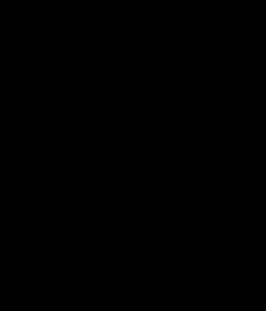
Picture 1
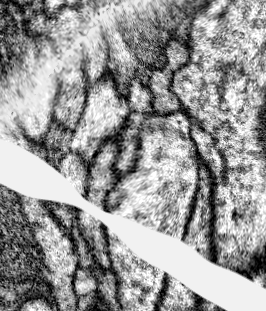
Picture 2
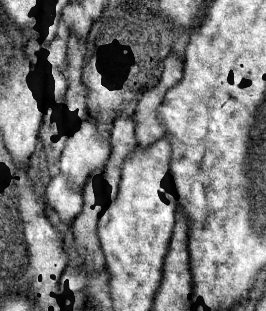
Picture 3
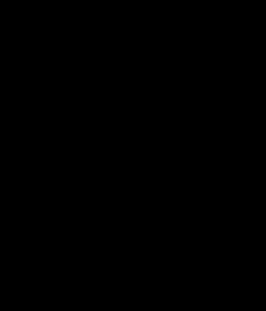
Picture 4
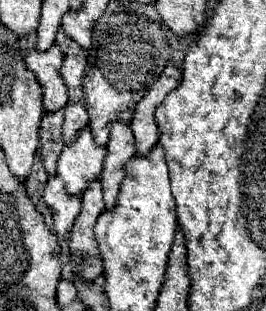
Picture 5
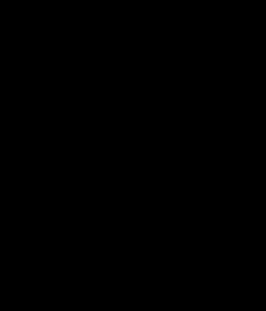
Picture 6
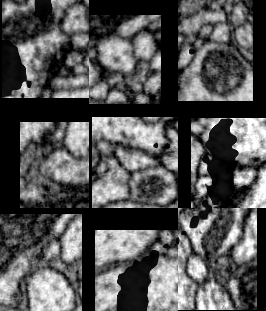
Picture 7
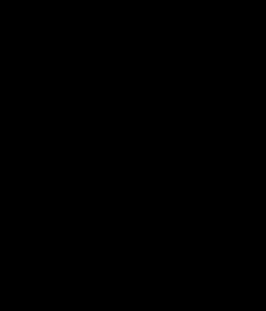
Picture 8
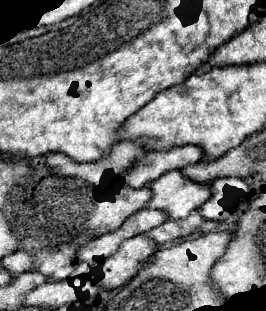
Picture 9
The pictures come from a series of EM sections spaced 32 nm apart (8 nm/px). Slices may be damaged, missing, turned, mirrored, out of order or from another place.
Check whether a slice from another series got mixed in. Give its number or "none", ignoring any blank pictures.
7

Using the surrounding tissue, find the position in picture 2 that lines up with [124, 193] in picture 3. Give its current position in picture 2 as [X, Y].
[146, 162]

